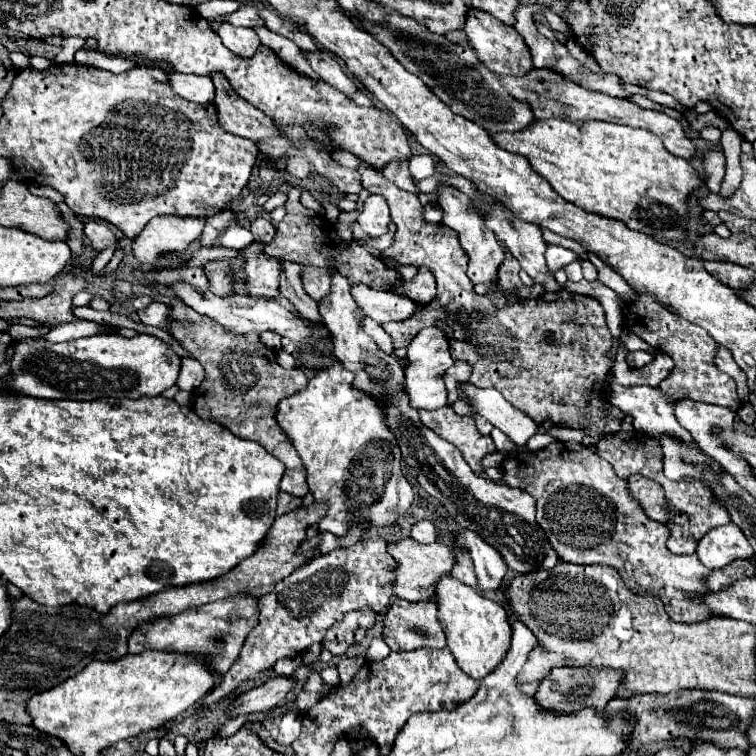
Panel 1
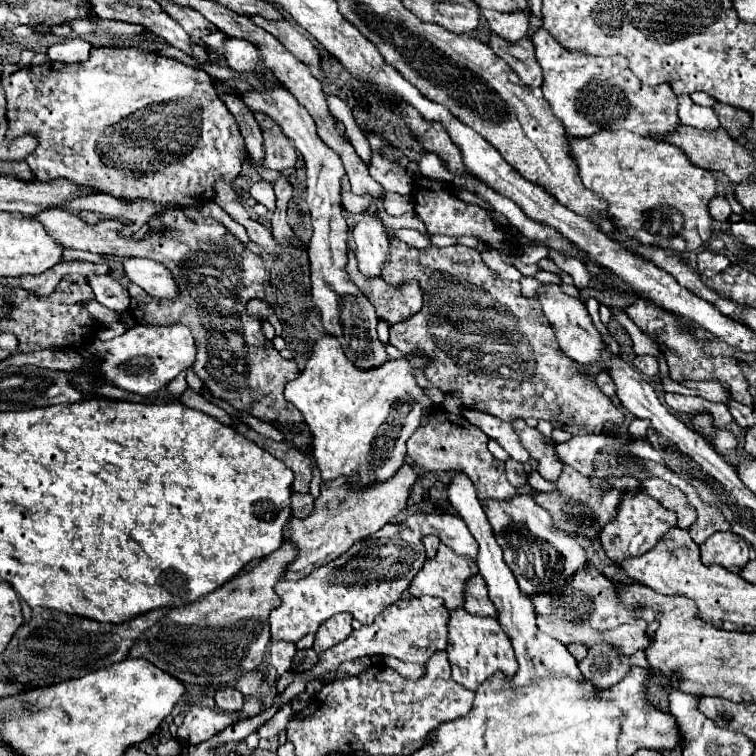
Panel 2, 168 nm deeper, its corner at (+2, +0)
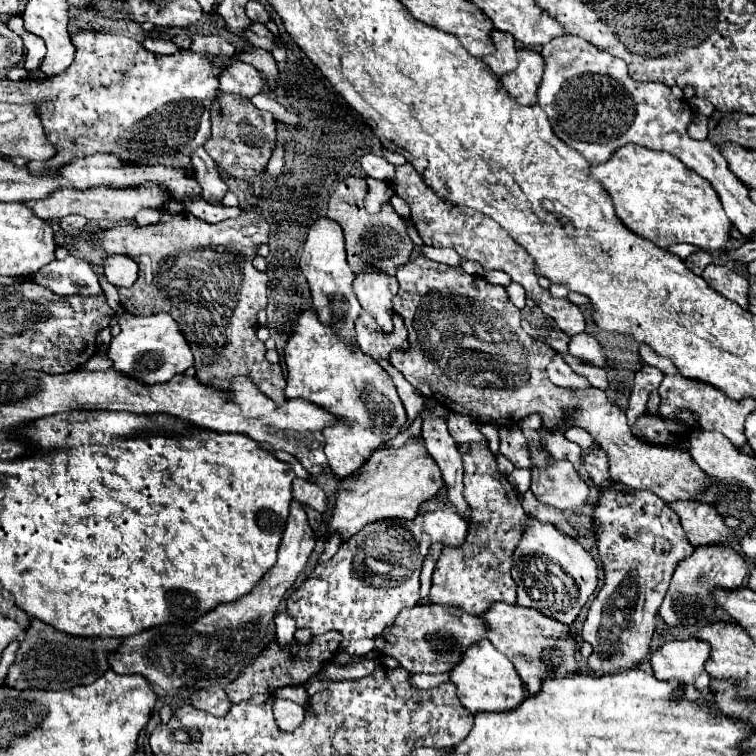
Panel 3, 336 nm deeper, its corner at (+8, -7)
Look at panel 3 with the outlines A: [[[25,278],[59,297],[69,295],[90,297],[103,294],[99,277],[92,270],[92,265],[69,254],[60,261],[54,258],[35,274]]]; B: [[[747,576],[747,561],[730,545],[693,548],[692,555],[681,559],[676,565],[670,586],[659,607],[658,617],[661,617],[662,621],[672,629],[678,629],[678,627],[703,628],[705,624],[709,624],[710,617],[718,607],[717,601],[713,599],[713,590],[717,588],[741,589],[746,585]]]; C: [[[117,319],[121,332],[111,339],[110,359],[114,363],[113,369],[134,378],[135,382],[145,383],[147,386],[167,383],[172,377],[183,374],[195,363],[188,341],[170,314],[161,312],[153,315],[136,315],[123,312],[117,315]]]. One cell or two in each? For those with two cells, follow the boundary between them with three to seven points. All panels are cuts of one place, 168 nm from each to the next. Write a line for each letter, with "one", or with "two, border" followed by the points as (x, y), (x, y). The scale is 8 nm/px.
A: one
B: one
C: one

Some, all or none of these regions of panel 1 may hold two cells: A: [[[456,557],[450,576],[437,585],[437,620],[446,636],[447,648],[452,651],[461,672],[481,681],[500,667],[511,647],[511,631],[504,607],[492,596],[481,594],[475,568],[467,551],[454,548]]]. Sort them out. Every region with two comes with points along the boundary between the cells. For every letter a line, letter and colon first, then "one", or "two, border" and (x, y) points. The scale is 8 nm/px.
A: two, border (451, 575), (465, 585), (477, 590)

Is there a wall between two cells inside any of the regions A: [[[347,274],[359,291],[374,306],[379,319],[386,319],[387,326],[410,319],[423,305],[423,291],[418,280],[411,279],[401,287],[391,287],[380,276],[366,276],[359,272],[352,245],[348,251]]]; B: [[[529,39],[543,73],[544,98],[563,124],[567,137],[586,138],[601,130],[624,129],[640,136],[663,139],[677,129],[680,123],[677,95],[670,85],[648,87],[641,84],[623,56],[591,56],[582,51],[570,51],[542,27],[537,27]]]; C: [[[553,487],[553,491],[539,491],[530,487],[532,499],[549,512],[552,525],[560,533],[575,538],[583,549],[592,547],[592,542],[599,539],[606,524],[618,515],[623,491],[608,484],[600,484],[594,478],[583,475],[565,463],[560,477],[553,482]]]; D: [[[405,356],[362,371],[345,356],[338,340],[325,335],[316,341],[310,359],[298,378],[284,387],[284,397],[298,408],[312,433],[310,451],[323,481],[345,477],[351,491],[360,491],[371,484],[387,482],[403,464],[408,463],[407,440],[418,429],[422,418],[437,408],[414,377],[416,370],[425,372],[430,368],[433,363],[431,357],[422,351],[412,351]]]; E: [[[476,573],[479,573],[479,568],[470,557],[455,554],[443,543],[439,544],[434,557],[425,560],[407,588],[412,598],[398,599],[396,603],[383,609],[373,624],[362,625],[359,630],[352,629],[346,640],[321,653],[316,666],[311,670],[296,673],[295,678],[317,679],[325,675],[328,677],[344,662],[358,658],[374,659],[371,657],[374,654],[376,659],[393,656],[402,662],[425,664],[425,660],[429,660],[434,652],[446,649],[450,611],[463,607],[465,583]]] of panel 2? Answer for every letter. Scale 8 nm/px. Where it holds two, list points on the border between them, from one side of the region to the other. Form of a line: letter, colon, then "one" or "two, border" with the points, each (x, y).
A: one
B: one
C: one
D: one
E: two, border (413, 597), (420, 597), (422, 595), (438, 597), (449, 611)

